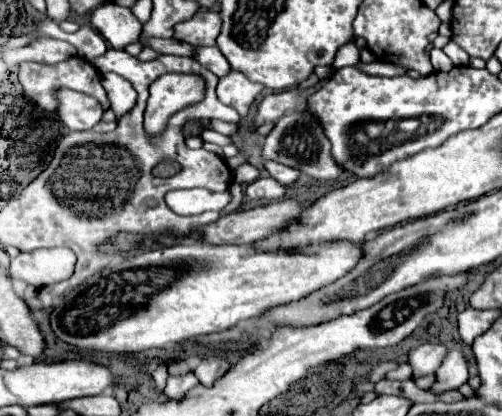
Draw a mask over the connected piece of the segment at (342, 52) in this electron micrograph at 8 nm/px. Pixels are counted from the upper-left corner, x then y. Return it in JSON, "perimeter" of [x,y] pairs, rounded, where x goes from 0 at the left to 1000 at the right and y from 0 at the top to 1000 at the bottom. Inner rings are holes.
{"perimeter":[[[697,99],[675,115],[661,159],[673,168],[689,159],[705,159],[713,149],[717,149],[717,123],[707,101]]]}

